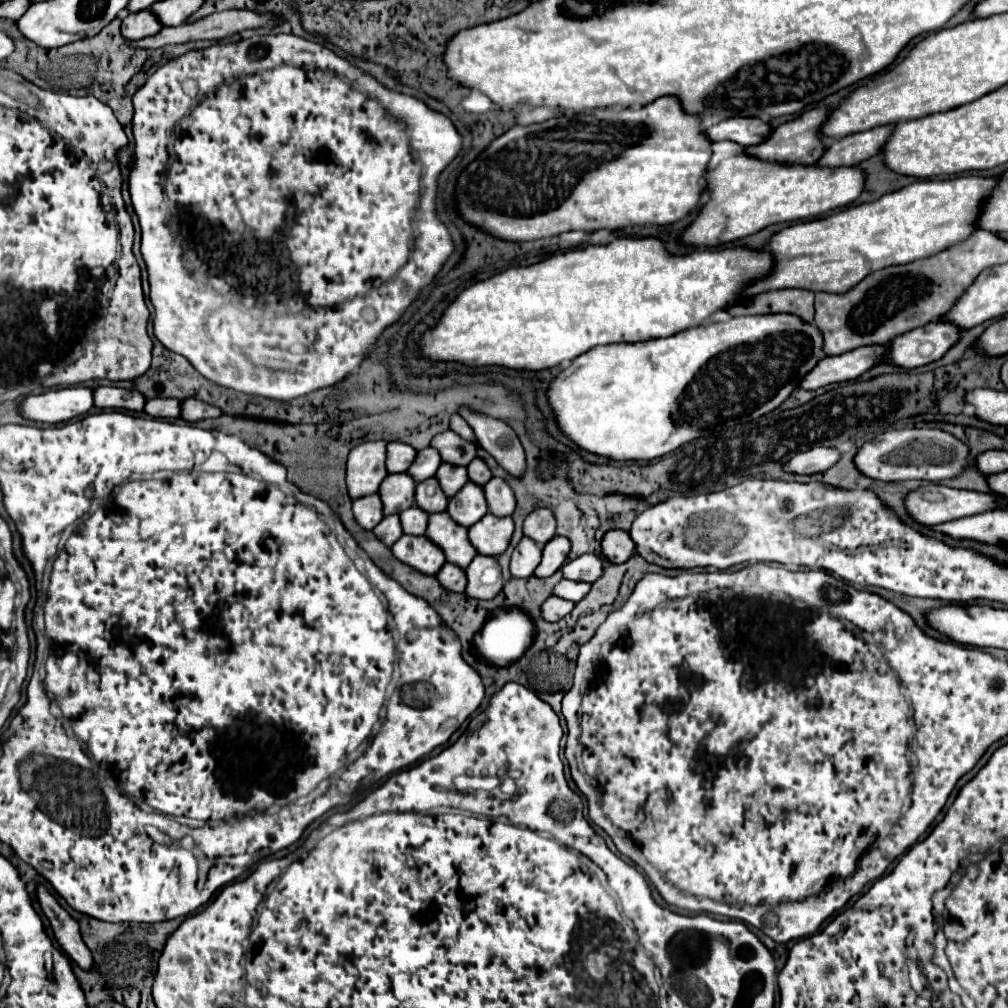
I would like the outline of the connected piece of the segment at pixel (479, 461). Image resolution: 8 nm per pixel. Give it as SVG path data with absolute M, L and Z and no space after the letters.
M476 458L474 462L468 464L468 476L476 484L486 484L492 478L492 472L490 472L490 468L488 468L484 458Z

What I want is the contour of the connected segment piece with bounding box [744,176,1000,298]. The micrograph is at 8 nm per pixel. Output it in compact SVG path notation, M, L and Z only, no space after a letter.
M956 176L948 180L918 180L866 204L848 206L830 216L792 224L772 236L768 250L776 266L766 280L746 288L744 298L776 288L806 288L814 292L846 292L866 274L890 264L934 256L946 246L970 238L978 230L978 214L998 186L1000 176Z

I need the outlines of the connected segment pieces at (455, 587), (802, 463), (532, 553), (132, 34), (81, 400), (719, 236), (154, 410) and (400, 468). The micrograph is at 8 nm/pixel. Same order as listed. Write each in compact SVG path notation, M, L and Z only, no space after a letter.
M444 564L440 572L436 574L440 584L452 592L464 592L466 590L466 572L462 568L454 568L454 564Z
M816 446L808 452L802 452L794 456L784 468L790 472L798 474L814 474L814 472L824 472L830 466L834 466L840 460L840 452L836 448L826 448L826 446Z
M524 536L516 546L516 550L512 552L512 562L510 562L512 576L530 578L536 566L540 564L540 556L542 556L542 546L534 540L528 540L528 536Z
M150 10L130 12L122 20L122 36L126 40L142 40L146 36L154 36L162 30L162 24Z
M70 386L28 396L20 404L20 414L36 422L58 424L94 408L94 390L86 386Z
M740 152L726 158L718 168L706 174L706 184L712 190L710 202L700 216L682 234L682 240L698 246L718 246L746 238L776 222L794 222L814 218L828 210L852 204L864 190L866 172L856 166L822 168L802 164L778 164L754 158Z
M154 398L146 402L144 412L152 418L180 418L182 402L174 398Z
M394 440L388 444L386 468L388 468L388 472L406 472L410 468L410 464L414 462L414 458L416 458L414 448Z

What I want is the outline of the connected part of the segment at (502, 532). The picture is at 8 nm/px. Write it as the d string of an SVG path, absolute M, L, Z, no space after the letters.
M490 512L480 518L474 526L470 526L470 542L472 546L486 556L500 556L512 538L514 520L512 516L490 516Z

